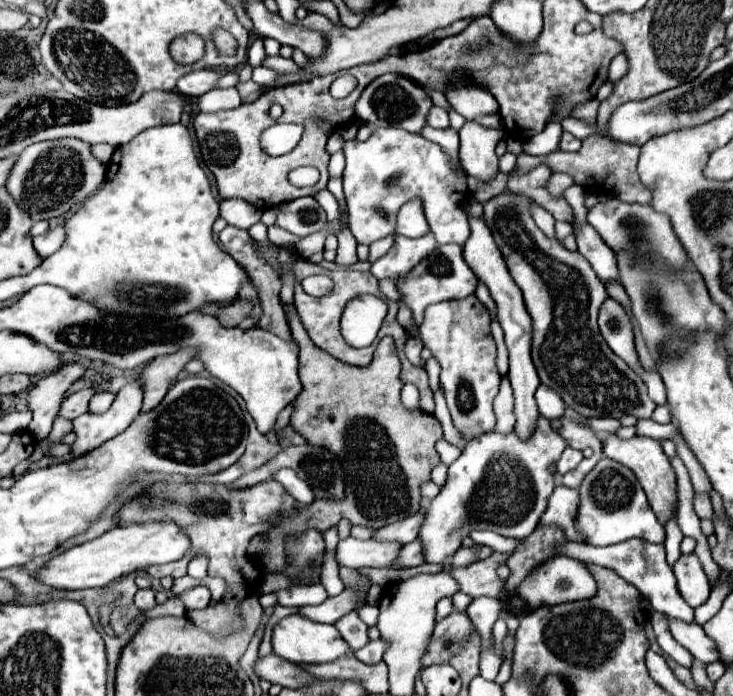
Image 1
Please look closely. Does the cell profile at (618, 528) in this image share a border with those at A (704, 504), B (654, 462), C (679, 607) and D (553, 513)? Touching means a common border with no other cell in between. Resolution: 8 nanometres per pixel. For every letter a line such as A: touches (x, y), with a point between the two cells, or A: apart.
A: apart
B: touches (640, 484)
C: touches (623, 541)
D: touches (576, 515)

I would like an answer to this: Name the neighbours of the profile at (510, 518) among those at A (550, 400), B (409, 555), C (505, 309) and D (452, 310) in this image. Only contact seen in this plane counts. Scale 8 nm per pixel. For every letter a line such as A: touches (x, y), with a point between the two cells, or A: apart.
A: touches (544, 417)
B: touches (422, 548)
C: touches (532, 430)
D: touches (482, 434)

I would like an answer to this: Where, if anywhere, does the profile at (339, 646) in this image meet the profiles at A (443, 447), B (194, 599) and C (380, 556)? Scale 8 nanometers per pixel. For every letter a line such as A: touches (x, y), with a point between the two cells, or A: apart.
A: apart
B: apart
C: apart

